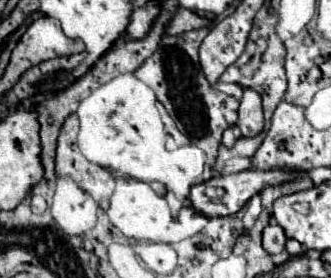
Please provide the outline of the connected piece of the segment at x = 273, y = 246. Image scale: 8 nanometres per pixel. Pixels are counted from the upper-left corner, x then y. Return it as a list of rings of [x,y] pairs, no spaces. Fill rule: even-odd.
[[[271,218],[268,226],[264,228],[264,250],[268,254],[280,254],[284,252],[284,246],[286,246],[286,234],[278,226],[275,218]]]

